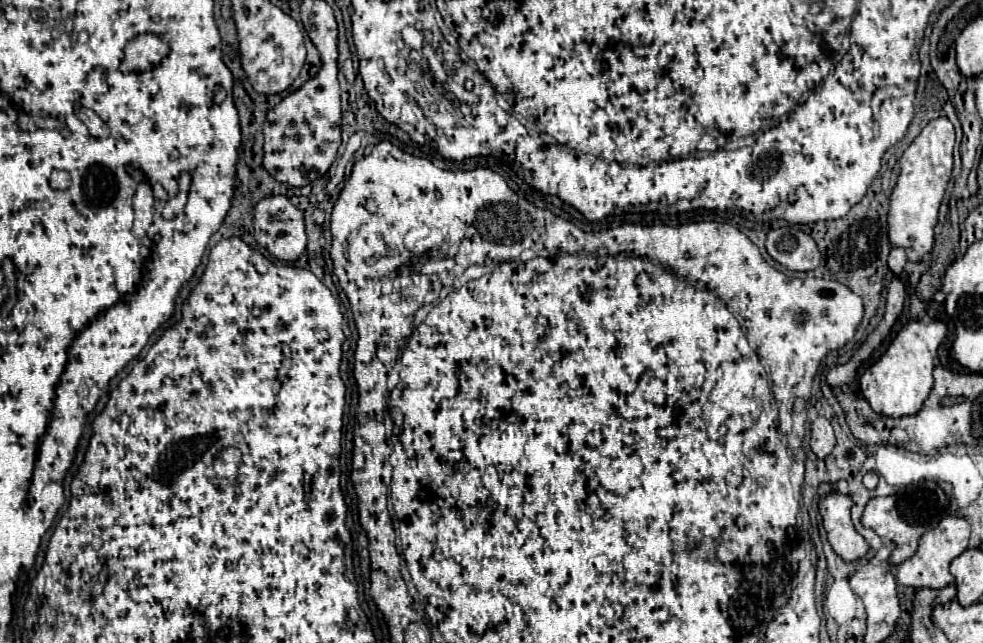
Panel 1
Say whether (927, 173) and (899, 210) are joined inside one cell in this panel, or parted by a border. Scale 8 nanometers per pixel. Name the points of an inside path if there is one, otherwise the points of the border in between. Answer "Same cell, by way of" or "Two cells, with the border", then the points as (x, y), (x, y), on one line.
Same cell, by way of (918, 195)

